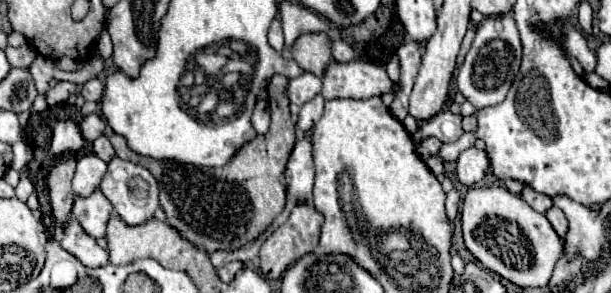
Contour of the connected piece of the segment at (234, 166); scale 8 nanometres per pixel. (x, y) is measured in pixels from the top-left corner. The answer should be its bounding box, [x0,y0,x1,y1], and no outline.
[110,75,294,253]

